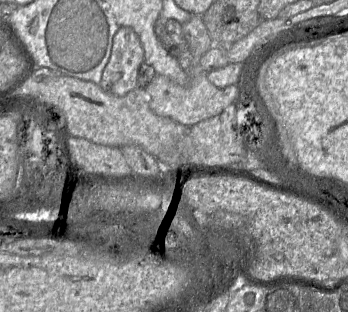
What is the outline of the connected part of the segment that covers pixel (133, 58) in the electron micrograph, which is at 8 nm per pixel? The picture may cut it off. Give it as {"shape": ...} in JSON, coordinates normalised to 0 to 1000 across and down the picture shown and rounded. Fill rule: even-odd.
{"shape":[[[345,87],[325,122],[287,279],[322,304],[359,308],[397,279],[397,231],[411,199],[414,160],[399,115],[374,87]]]}

